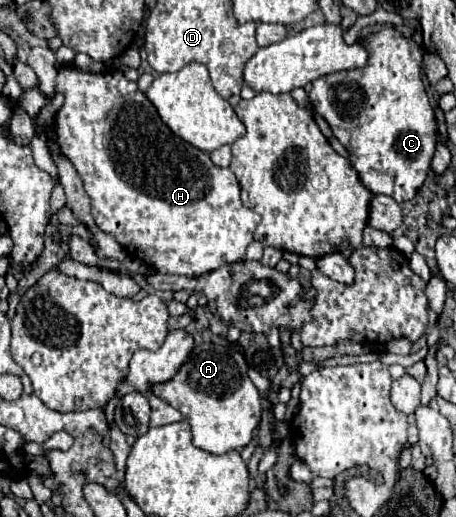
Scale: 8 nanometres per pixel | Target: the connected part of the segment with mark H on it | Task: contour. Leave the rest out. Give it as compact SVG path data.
M60 66L54 92L64 94L64 104L56 112L54 132L62 154L74 164L92 200L96 226L112 234L128 254L136 254L160 274L182 274L196 278L222 264L242 260L260 216L240 202L240 186L230 168L212 164L202 152L176 134L160 120L154 104L138 90L136 82L126 80L122 70L108 74L82 72L74 66Z

